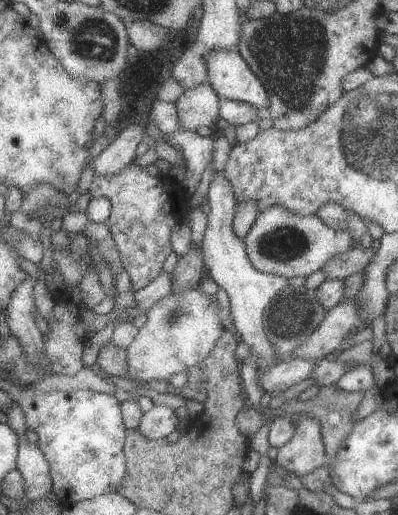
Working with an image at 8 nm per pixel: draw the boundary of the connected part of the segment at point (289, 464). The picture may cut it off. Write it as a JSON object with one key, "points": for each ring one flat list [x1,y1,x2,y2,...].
{"points":[[302,416,295,426,297,428,294,437,278,448,274,463,299,477,326,465,327,453,317,419]]}

